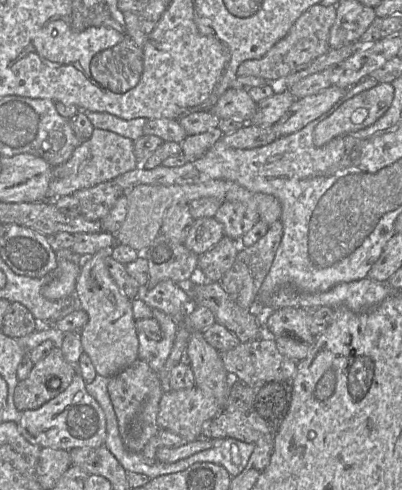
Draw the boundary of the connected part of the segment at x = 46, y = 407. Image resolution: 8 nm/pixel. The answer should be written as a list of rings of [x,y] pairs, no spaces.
[[[78,363],[76,364],[77,372],[75,376],[73,377],[73,380],[71,384],[59,395],[54,397],[53,399],[49,400],[45,404],[43,404],[41,407],[35,410],[25,410],[21,412],[20,417],[18,419],[17,425],[19,432],[24,436],[24,438],[29,441],[32,444],[38,445],[39,447],[51,447],[54,449],[64,449],[64,450],[71,450],[73,448],[79,448],[79,447],[98,447],[105,444],[105,440],[107,437],[107,429],[106,429],[106,417],[103,409],[99,405],[99,403],[88,393],[86,390],[86,382],[83,379],[83,377],[80,375],[78,371]]]

